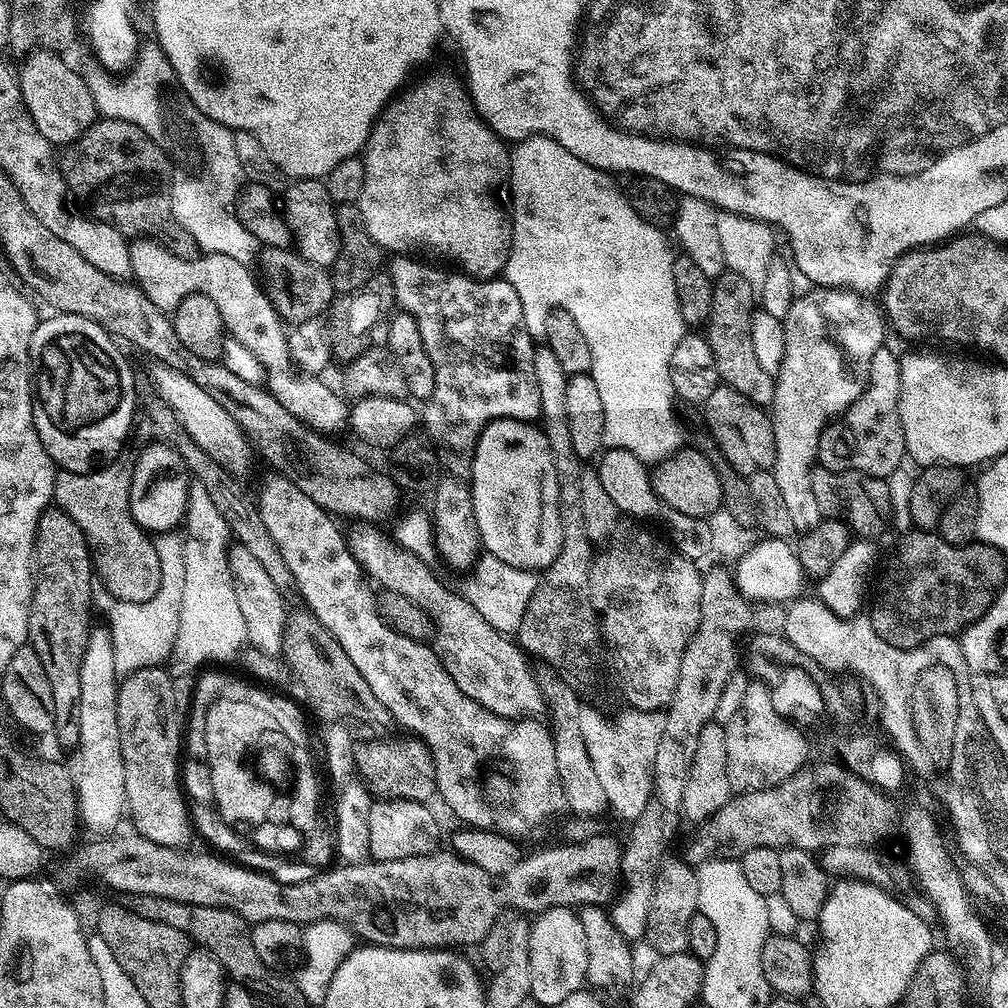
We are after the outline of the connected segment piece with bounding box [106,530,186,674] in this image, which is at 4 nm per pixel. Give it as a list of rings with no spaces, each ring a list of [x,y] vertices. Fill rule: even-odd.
[[[171,530],[155,537],[162,566],[162,586],[158,586],[158,594],[141,604],[121,600],[109,603],[106,629],[112,637],[117,673],[158,668],[172,655],[174,638],[178,638],[178,614],[182,610],[182,582],[186,578],[184,541],[181,533],[178,533],[179,531]]]

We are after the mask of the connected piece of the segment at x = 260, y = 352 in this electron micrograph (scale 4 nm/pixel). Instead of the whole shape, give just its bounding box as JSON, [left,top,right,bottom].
[129,238,350,434]

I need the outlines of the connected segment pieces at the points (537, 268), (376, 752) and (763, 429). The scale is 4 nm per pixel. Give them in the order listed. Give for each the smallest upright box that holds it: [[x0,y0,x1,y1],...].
[[503,136,686,466],[355,738,437,801],[702,386,776,477]]

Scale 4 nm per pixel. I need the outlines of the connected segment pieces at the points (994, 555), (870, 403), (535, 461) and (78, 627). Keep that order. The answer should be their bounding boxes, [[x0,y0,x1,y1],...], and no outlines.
[[870,530,1005,650],[816,346,906,477],[470,420,562,570],[28,506,94,750]]

